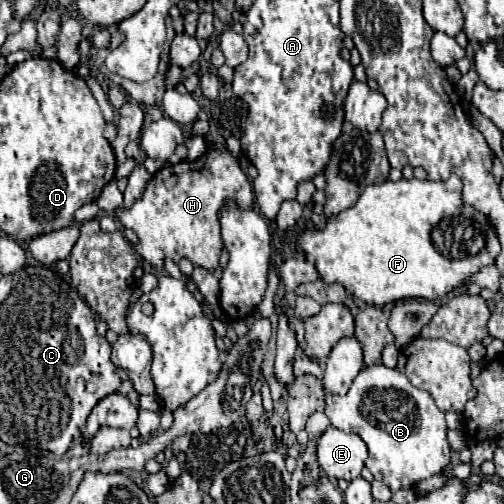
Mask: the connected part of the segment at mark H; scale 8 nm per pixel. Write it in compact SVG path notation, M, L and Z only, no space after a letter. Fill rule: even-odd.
M213 144L191 164L183 160L157 170L143 196L137 198L131 208L119 206L115 216L123 228L129 228L139 236L135 250L151 266L163 268L163 258L171 258L173 262L189 258L195 266L203 266L213 272L219 266L223 250L217 212L219 206L231 198L235 198L243 208L253 208L253 188L249 178L223 146Z

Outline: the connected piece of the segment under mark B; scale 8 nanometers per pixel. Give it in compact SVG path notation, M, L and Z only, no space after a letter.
M385 364L365 366L357 374L357 378L353 380L345 396L325 394L325 414L329 416L335 428L343 432L353 432L367 444L369 458L365 460L365 466L371 470L375 480L383 482L391 492L397 492L401 488L413 488L417 482L427 480L433 474L439 474L449 466L451 448L447 442L445 414L437 408L431 394L417 390L409 382L409 378L397 368L387 368Z

